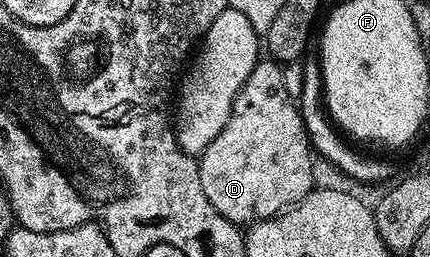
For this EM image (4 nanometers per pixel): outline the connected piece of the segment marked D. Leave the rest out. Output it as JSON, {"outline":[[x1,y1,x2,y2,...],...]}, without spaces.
{"outline":[[265,57,257,62,255,69,251,69,251,77,247,77,235,97,227,125,223,125,219,137,201,152,197,168,203,193,207,193,207,201,215,205,217,212,232,223,252,225,258,219,272,219,300,199,307,198,315,187,312,179,314,158,298,104,291,101,287,89,283,89,282,64]]}

